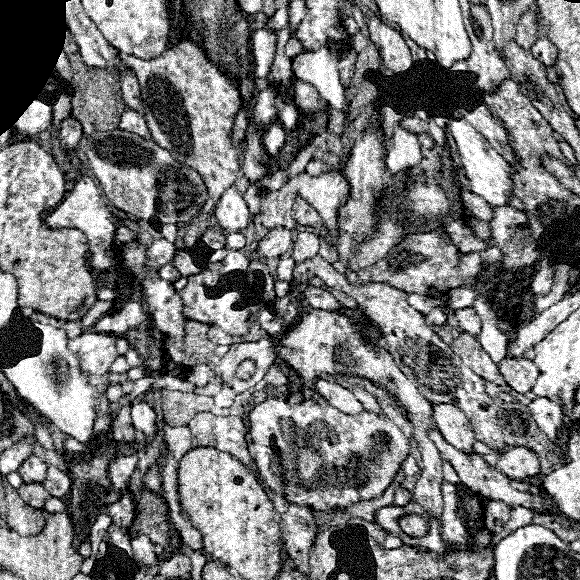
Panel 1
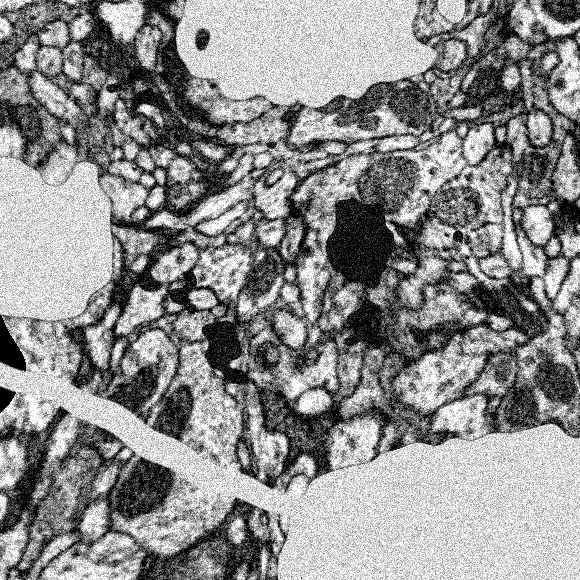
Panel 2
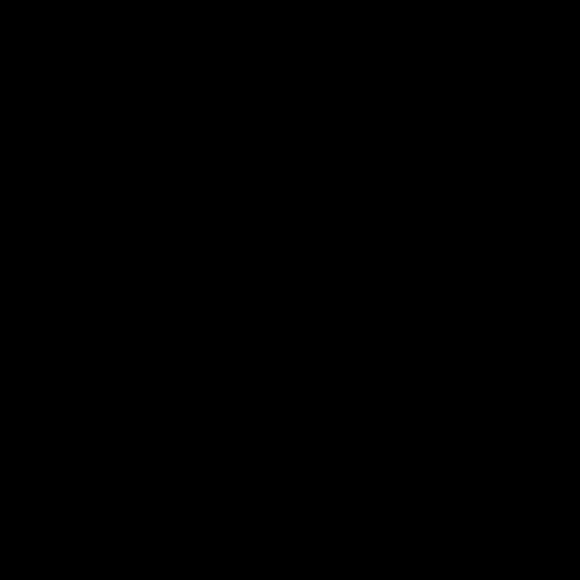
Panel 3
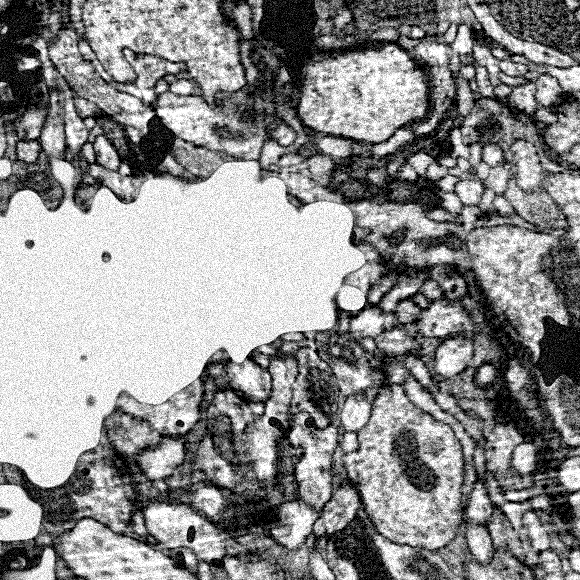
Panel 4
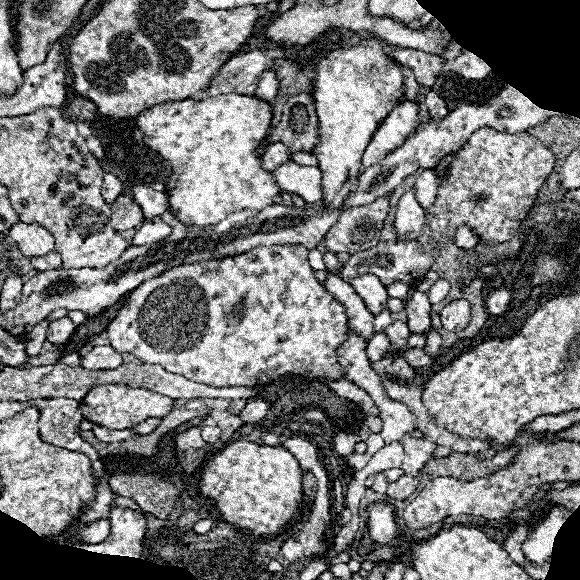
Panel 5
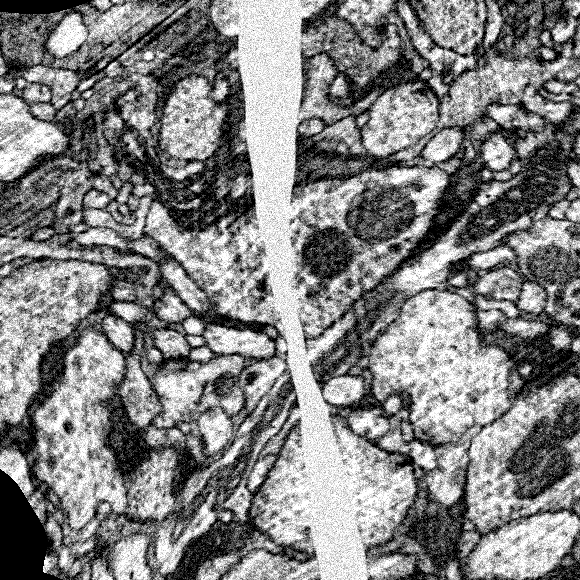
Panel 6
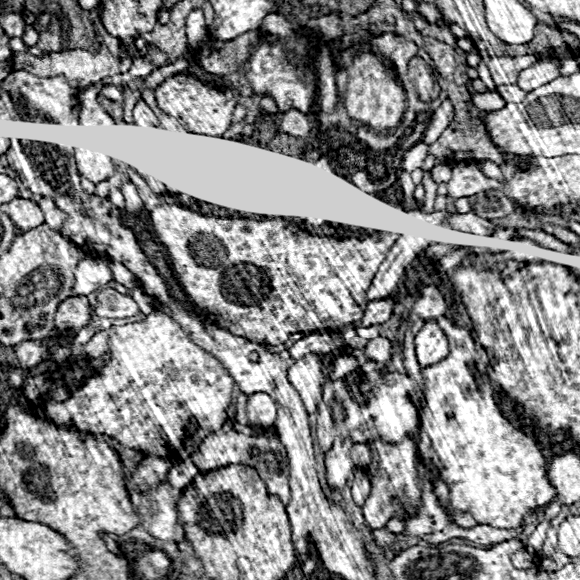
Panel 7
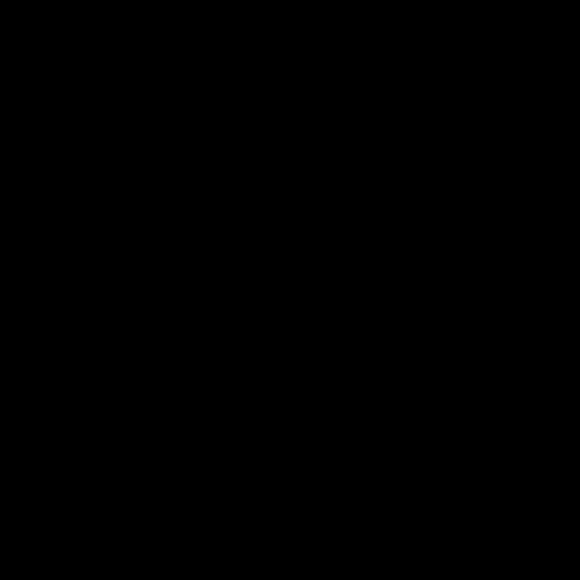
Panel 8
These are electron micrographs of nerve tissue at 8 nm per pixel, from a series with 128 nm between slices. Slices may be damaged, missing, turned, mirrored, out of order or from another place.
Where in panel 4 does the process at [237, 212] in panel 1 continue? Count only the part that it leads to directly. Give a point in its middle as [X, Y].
[354, 414]

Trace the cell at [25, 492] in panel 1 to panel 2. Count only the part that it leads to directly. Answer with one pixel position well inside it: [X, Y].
[57, 34]

